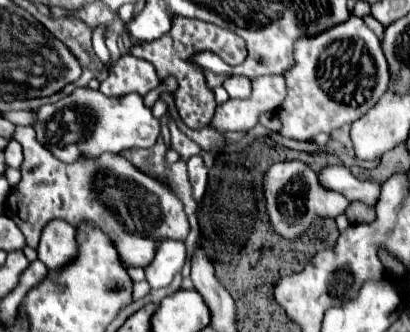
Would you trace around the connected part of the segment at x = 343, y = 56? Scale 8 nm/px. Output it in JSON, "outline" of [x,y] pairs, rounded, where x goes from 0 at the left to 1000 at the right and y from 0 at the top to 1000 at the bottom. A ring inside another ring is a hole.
{"outline":[[[868,48],[771,108],[727,114],[717,133],[717,181],[717,199],[693,217],[702,283],[673,325],[673,343],[688,367],[683,404],[727,428],[859,373],[932,295],[946,259],[946,199],[927,120]]]}

